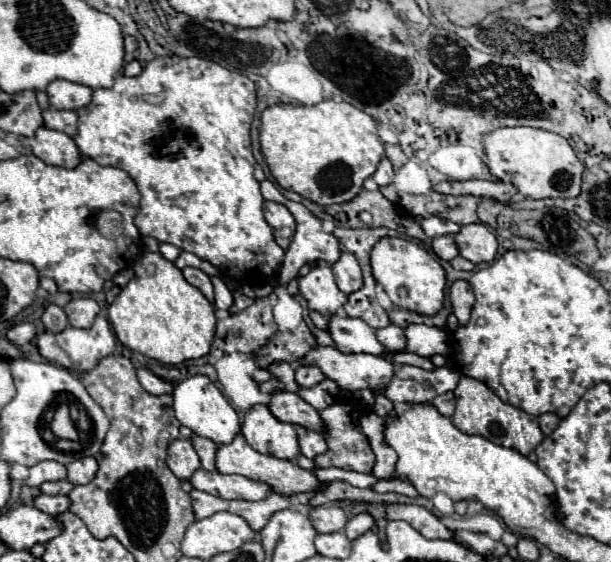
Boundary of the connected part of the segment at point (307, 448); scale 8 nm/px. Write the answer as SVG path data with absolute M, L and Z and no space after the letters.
M296 426L298 432L298 442L300 442L300 452L308 458L316 458L318 454L324 454L328 450L328 444L320 432L306 430L302 426Z

